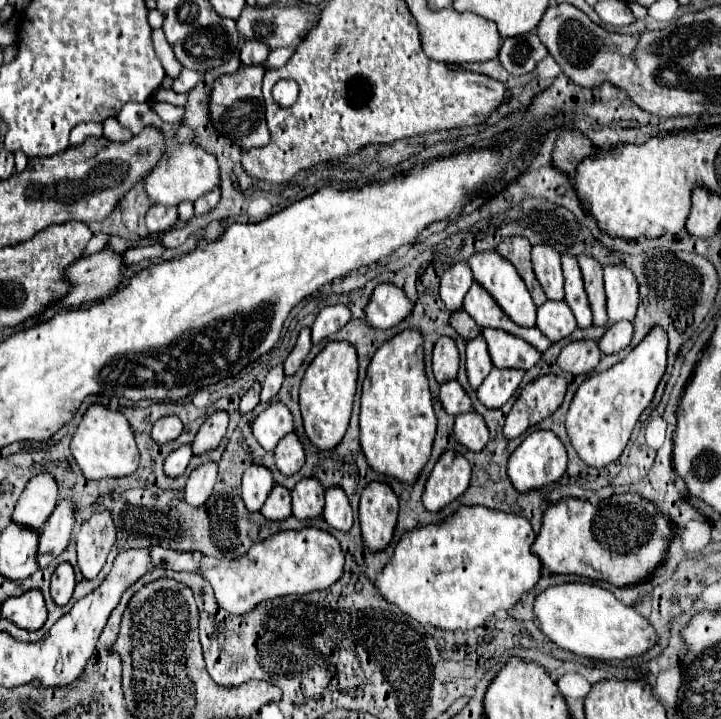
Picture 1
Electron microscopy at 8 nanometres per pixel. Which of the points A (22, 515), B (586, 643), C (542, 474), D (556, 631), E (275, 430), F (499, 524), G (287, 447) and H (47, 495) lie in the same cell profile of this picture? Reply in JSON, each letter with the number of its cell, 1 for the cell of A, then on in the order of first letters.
{"A":1,"B":2,"C":3,"D":2,"E":4,"F":5,"G":6,"H":1}

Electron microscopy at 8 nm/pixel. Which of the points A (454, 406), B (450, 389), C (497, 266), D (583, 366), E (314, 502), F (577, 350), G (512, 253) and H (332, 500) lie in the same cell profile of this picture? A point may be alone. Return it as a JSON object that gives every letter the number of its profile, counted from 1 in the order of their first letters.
{"A":1,"B":1,"C":2,"D":3,"E":4,"F":3,"G":5,"H":6}

